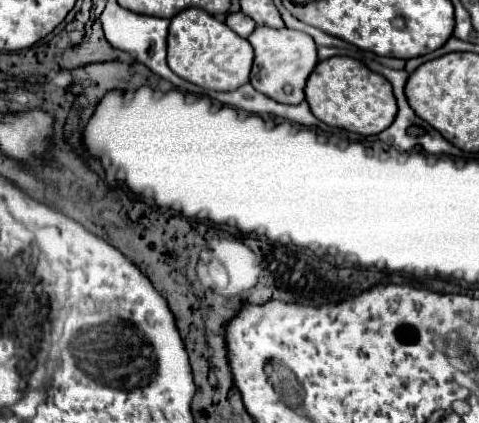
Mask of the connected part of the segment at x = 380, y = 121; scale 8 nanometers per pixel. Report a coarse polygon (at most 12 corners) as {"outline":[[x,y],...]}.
{"outline":[[320,61],[306,101],[322,123],[378,135],[396,117],[386,77]]}

